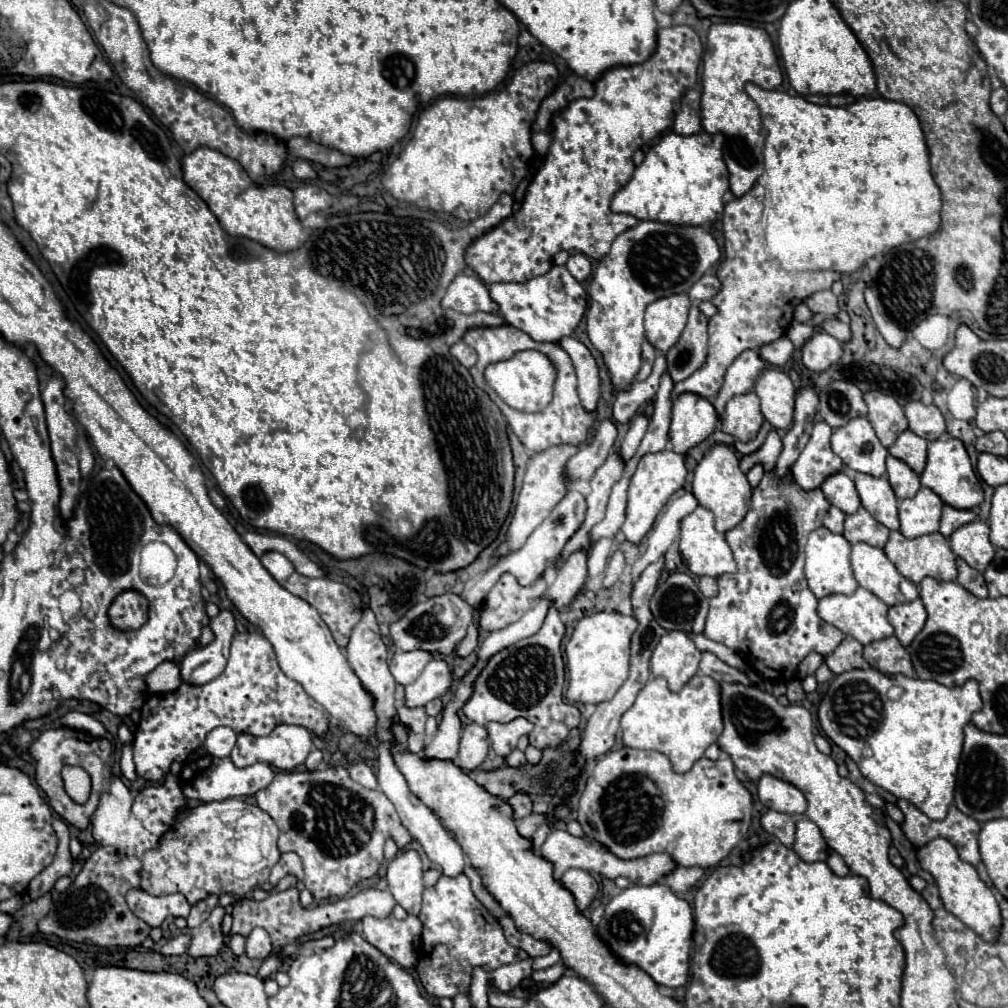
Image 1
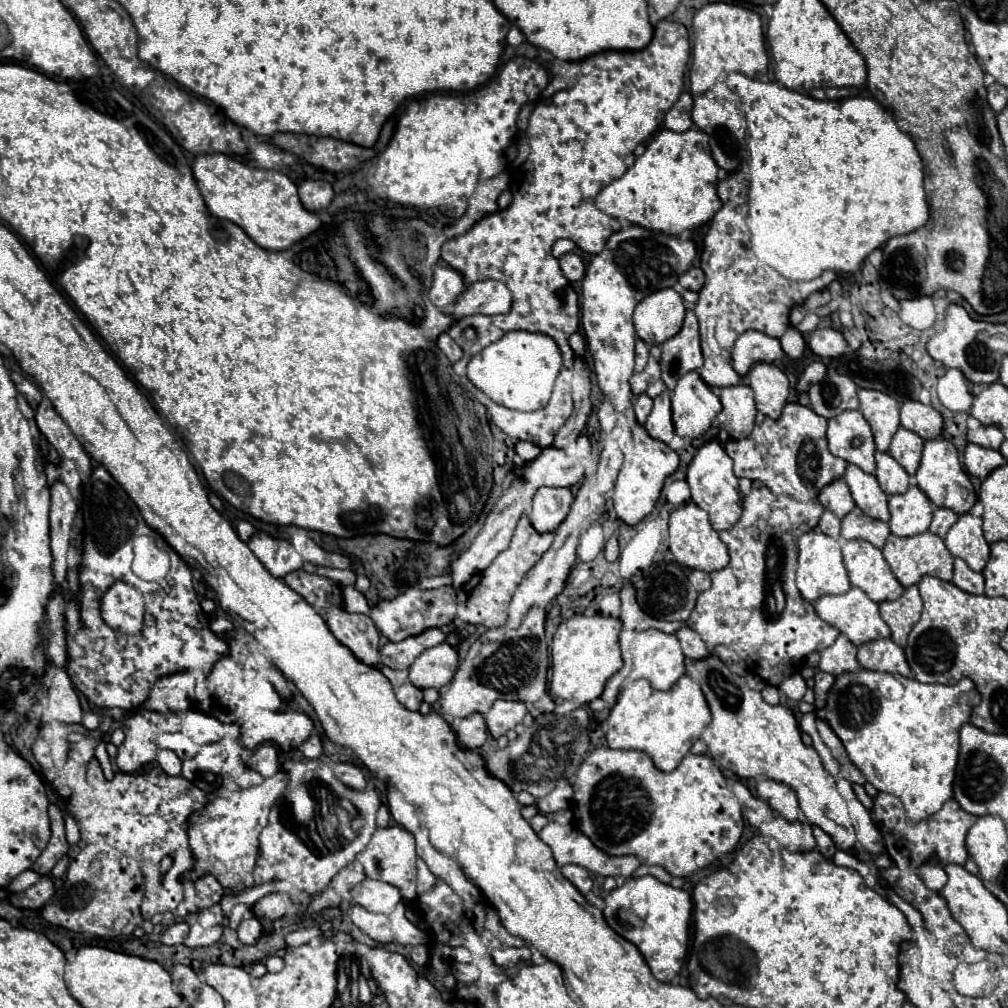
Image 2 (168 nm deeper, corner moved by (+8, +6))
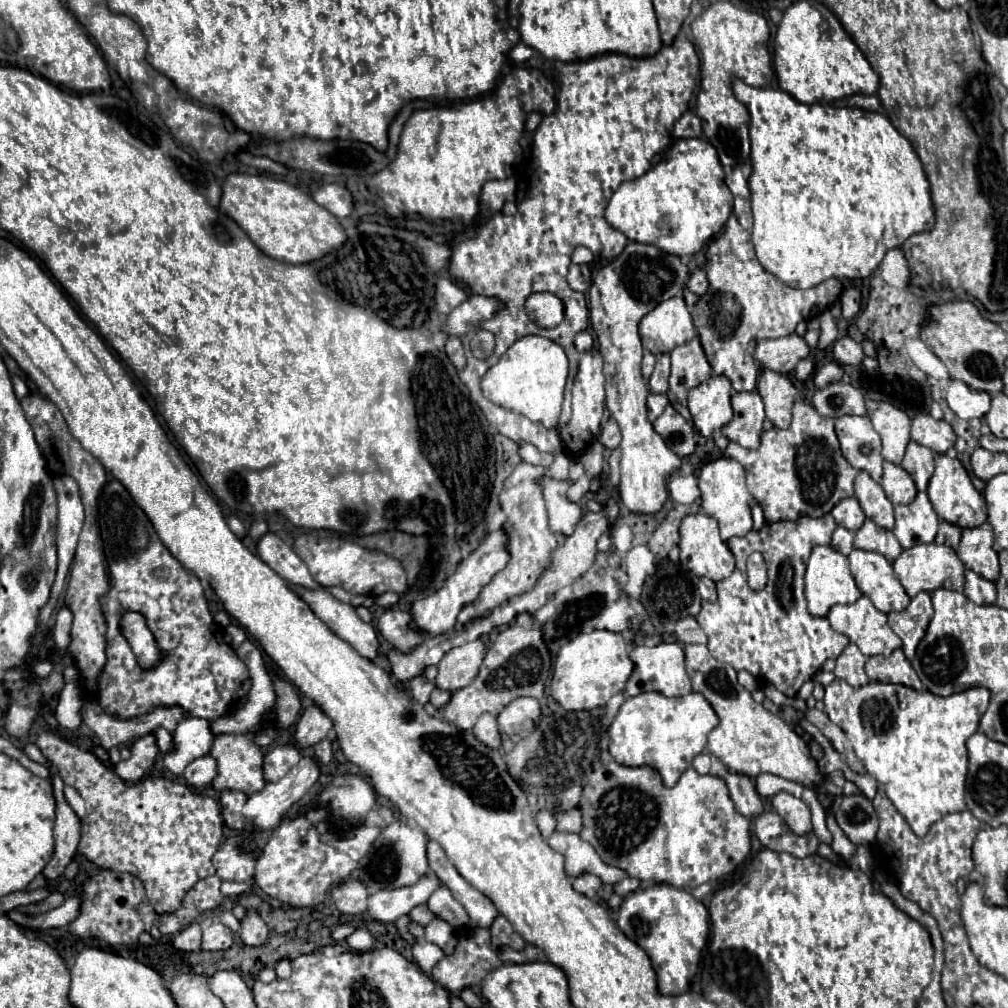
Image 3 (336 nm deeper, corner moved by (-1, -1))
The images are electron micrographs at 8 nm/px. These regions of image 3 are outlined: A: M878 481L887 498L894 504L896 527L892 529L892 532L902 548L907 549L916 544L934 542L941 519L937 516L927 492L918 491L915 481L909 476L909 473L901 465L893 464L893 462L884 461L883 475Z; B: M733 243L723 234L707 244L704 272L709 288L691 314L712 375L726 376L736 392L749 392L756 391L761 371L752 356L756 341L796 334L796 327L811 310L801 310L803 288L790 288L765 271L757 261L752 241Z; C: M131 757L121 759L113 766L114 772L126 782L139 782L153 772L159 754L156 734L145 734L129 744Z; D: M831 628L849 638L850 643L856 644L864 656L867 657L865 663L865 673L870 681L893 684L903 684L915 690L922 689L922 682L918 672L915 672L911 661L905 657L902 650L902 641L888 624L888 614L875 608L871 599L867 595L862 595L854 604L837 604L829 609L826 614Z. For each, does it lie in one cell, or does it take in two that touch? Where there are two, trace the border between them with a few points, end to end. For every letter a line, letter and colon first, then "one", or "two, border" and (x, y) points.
A: two, border (918, 491), (910, 502), (894, 505)
B: one
C: one
D: two, border (901, 648), (896, 648), (889, 655), (875, 654), (867, 657)

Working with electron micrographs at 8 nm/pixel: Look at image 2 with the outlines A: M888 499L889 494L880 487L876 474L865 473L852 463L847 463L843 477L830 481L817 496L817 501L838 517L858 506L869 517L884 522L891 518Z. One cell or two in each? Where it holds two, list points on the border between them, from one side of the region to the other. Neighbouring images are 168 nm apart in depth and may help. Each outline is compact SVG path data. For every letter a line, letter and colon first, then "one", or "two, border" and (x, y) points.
A: two, border (843, 477), (850, 491), (856, 505)

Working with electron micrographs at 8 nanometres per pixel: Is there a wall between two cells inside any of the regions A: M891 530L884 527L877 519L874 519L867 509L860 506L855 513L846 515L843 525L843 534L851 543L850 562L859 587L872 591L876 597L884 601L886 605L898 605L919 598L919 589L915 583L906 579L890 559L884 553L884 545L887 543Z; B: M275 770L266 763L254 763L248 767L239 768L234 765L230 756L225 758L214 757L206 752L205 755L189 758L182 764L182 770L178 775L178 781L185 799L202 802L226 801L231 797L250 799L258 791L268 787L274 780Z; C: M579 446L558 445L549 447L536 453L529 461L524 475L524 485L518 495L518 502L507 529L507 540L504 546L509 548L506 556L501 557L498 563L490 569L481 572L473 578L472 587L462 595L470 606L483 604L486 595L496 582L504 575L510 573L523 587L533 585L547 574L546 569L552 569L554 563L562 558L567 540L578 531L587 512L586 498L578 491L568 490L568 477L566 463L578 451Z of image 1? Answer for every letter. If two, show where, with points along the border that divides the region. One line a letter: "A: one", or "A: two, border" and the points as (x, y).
A: two, border (851, 546), (855, 542), (863, 541), (882, 548)
B: one
C: two, border (568, 490), (533, 529), (523, 544), (509, 552)

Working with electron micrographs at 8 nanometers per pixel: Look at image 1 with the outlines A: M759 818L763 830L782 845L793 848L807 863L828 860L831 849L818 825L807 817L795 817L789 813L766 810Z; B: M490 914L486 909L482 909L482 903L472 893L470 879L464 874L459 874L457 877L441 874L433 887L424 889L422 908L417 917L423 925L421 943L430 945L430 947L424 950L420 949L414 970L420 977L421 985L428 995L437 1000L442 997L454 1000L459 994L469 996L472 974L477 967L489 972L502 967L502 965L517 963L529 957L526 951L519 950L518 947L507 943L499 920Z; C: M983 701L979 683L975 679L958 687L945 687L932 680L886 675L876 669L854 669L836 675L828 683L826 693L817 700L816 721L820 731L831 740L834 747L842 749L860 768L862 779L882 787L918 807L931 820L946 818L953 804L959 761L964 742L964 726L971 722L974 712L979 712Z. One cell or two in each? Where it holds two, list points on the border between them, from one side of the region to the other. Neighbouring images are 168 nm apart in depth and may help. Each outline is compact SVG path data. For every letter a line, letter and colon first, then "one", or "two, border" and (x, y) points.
A: two, border (797, 817), (794, 832), (793, 847)
B: one
C: one

